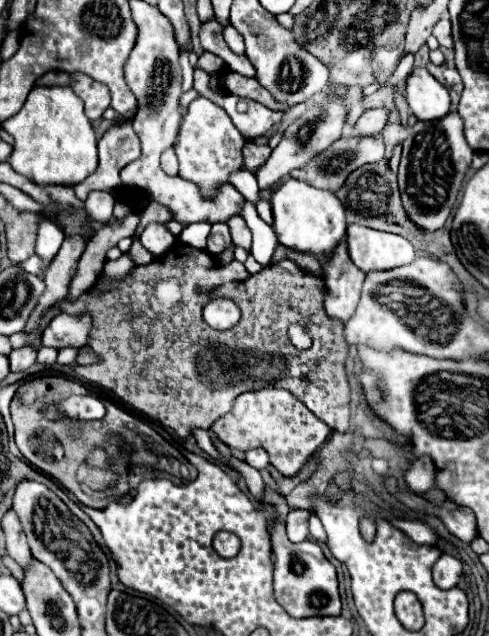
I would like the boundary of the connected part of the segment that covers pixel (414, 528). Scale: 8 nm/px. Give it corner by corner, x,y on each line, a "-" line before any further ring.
392,520
402,532
406,532
416,544
436,544
436,534
424,522
408,522
408,520

